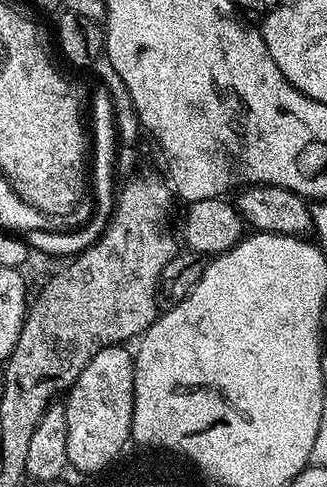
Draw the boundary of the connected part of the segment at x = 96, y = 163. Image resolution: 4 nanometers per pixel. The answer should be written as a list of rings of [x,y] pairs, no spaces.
[[[102,82],[96,84],[92,92],[92,124],[90,120],[90,192],[92,188],[94,194],[94,216],[86,226],[84,224],[70,231],[36,230],[27,233],[26,242],[35,253],[38,251],[48,256],[64,256],[63,258],[79,255],[101,236],[115,208],[116,185],[114,186],[114,166],[116,164],[118,141],[113,100],[108,86]]]

